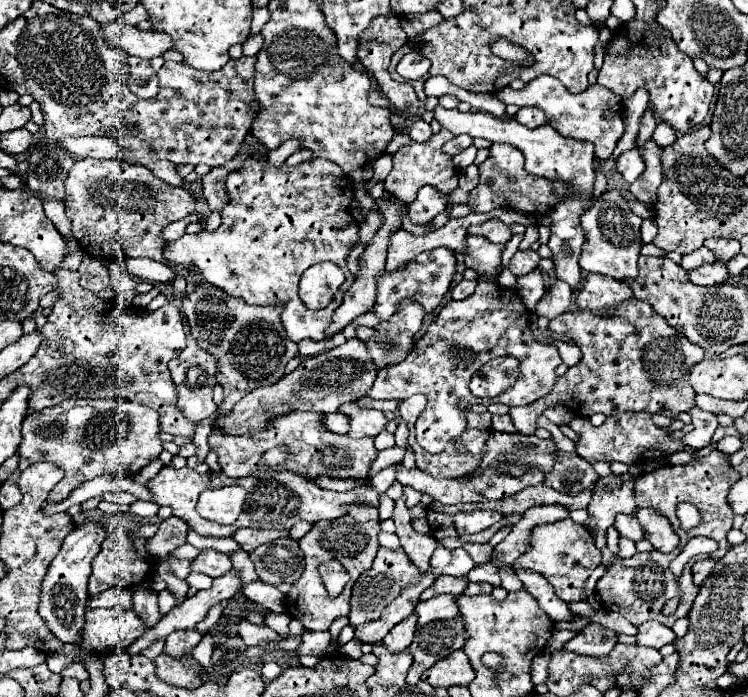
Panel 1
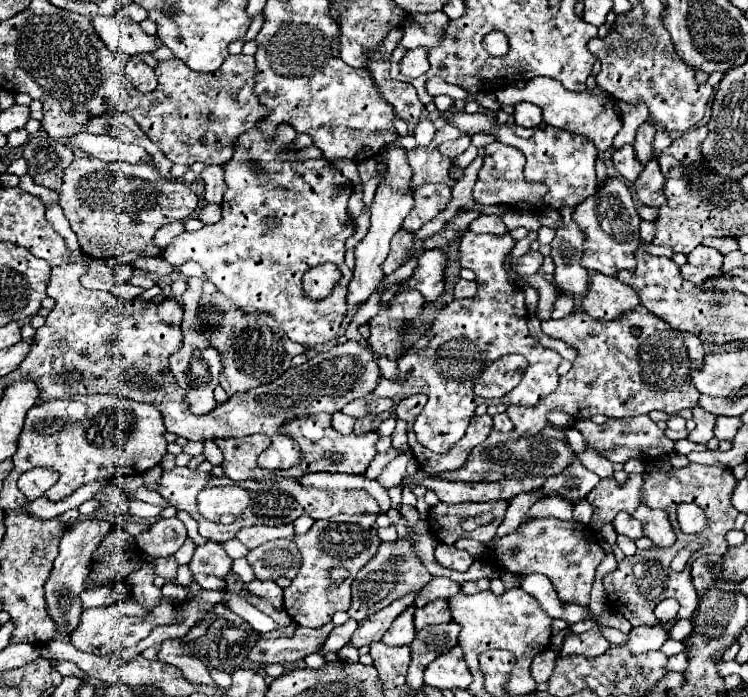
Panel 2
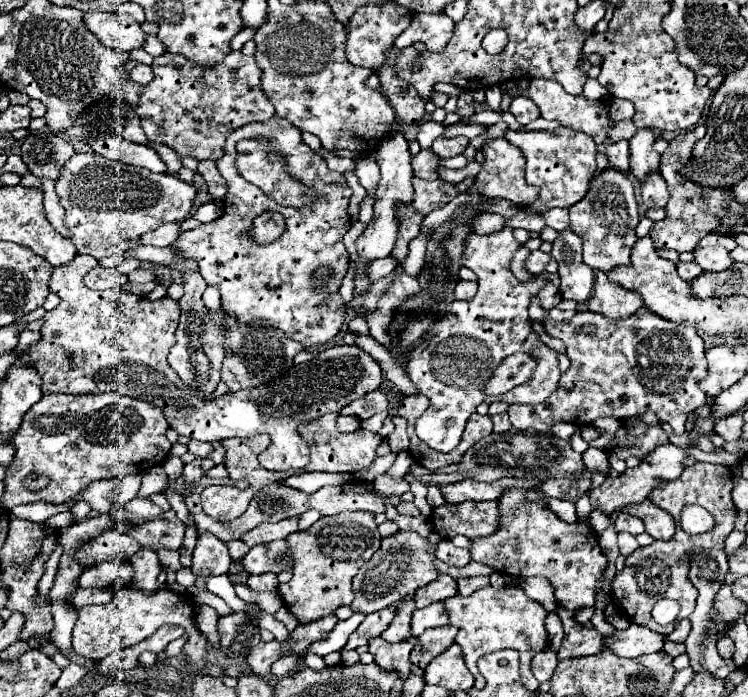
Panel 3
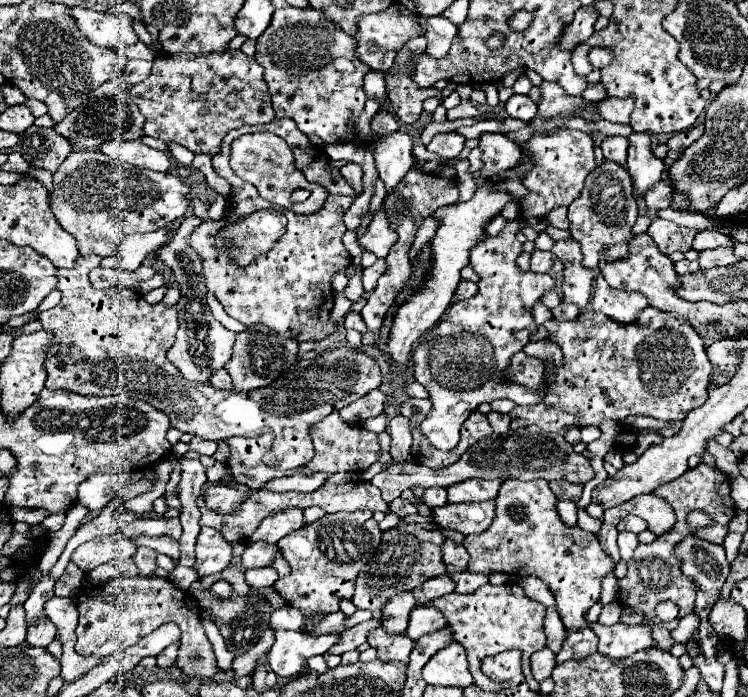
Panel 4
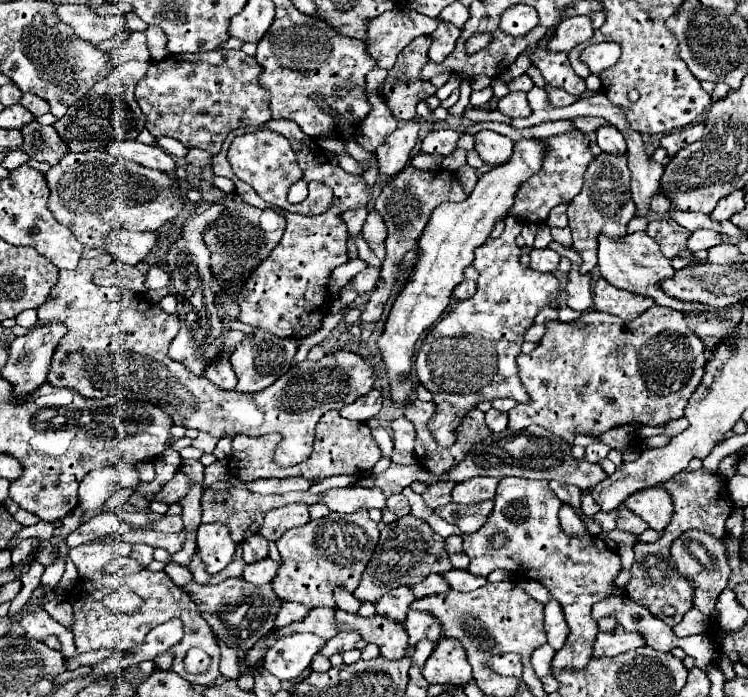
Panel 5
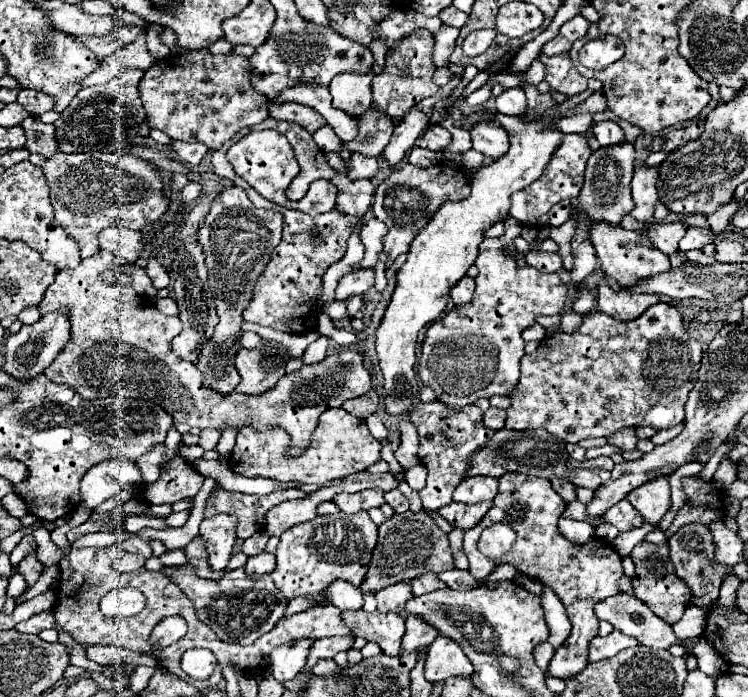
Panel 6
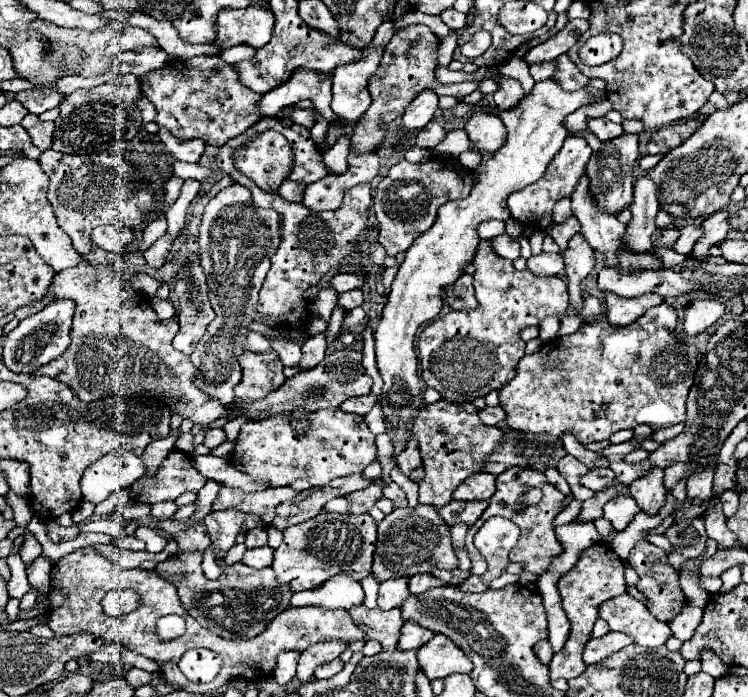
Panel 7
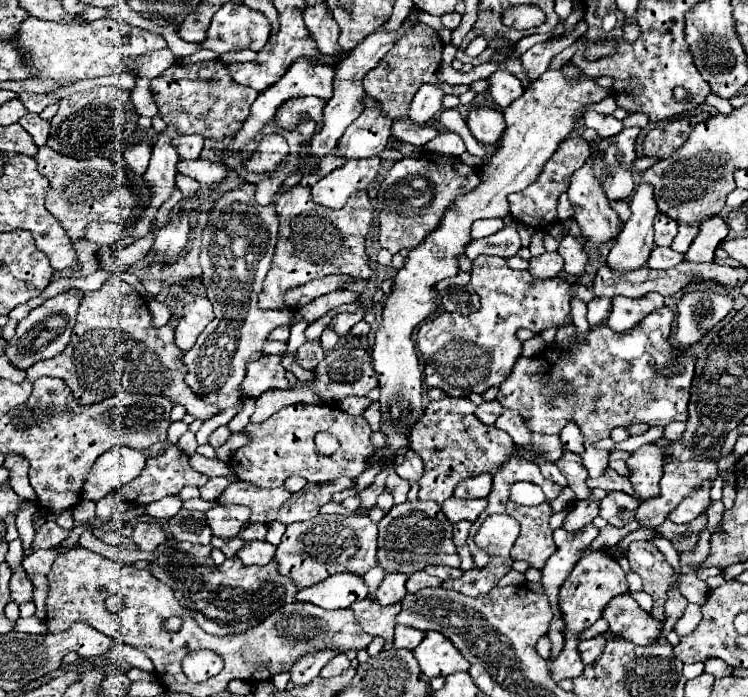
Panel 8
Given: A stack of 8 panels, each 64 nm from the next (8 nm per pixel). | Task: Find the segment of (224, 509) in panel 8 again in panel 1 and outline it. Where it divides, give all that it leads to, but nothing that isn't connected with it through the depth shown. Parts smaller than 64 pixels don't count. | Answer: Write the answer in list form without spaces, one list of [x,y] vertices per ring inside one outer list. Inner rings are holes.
[[[204,548],[204,550],[200,550],[200,554],[198,554],[198,556],[192,560],[192,564],[190,564],[190,570],[208,574],[208,576],[212,576],[212,578],[224,576],[230,568],[232,568],[230,556],[228,556],[228,554],[222,554],[222,552],[218,552],[218,550],[214,550],[214,548]]]

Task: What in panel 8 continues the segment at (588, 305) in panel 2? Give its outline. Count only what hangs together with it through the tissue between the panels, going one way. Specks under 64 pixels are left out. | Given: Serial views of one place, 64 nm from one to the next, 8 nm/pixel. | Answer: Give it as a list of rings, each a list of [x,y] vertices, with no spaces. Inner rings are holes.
[[[650,292],[642,298],[616,296],[616,298],[612,298],[612,312],[610,312],[606,324],[614,332],[622,334],[622,332],[632,330],[636,324],[640,324],[640,320],[644,320],[650,312],[654,312],[662,306],[664,306],[664,296],[660,296],[658,292]]]

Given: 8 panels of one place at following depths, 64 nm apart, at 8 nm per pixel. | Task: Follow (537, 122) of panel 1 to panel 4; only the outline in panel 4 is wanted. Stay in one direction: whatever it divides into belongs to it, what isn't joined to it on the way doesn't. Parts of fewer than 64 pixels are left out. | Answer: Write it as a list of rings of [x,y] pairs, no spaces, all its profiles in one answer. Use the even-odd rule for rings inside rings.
[[[514,94],[510,96],[510,100],[504,104],[504,110],[510,114],[510,118],[518,118],[518,120],[532,120],[538,112],[538,106],[534,102],[530,102],[528,96],[524,94]]]

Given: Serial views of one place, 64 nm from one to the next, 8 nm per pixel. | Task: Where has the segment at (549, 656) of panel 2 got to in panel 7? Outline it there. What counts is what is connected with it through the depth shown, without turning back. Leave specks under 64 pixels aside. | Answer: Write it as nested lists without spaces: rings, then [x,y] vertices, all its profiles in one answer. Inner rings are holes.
[[[540,640],[536,646],[534,646],[534,652],[536,652],[536,656],[544,662],[544,664],[550,664],[550,660],[552,660],[552,648],[550,648],[550,642],[548,640]]]

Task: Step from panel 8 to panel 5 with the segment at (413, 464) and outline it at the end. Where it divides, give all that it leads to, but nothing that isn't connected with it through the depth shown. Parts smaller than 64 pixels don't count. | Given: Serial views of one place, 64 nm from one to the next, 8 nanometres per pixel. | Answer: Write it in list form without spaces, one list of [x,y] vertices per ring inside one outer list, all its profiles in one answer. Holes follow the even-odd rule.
[[[406,418],[392,420],[392,438],[394,438],[392,462],[404,464],[404,466],[416,464],[416,456],[414,456],[416,430],[414,430],[414,424]]]

